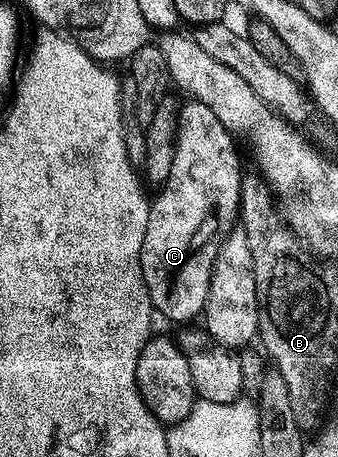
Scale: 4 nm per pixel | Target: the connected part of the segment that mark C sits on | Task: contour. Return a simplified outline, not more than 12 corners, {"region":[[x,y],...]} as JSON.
{"region":[[185,101],[140,249],[157,315],[188,324],[240,213],[237,143]]}

